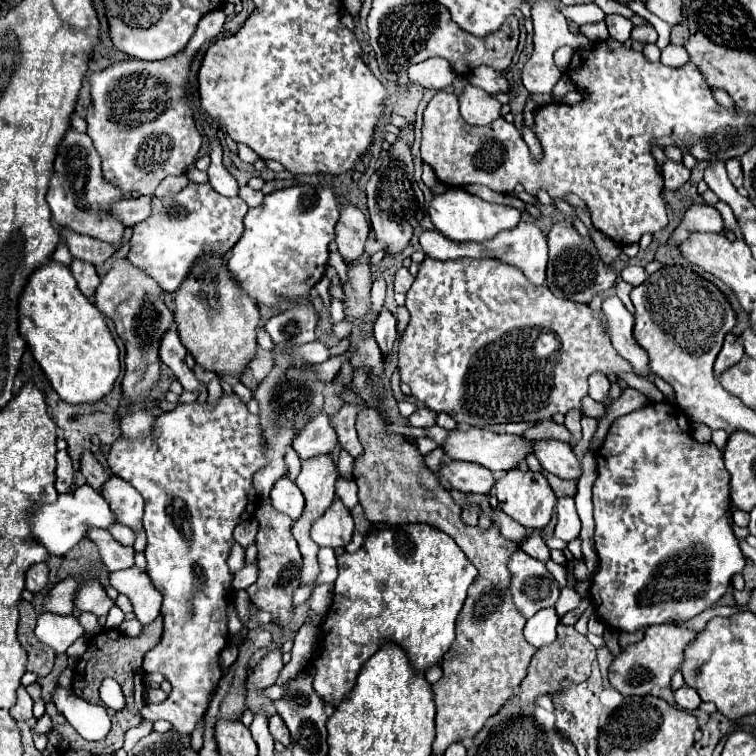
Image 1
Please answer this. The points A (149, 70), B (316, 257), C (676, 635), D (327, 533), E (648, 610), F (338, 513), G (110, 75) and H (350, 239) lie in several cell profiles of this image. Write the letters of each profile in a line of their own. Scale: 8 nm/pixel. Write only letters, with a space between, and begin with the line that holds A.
A G
B
C
D F
E
H

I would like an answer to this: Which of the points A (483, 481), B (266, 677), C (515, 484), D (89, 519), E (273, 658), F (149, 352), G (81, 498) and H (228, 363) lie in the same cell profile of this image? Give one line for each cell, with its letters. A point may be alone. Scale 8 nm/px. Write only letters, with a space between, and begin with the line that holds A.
A
B E
C
D G
F
H

